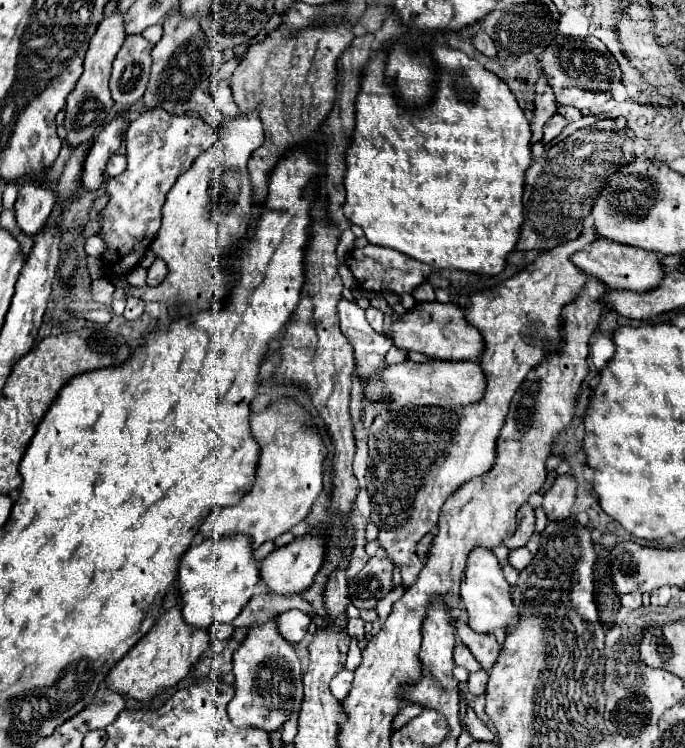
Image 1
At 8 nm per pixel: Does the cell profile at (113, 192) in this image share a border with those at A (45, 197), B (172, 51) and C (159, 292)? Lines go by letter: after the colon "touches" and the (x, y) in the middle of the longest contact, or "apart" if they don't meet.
A: apart
B: touches (172, 113)
C: touches (175, 183)

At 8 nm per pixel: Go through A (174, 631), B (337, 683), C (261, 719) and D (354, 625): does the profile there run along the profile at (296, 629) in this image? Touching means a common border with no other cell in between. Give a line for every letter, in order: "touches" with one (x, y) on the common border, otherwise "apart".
A: apart
B: apart
C: touches (282, 634)
D: apart

